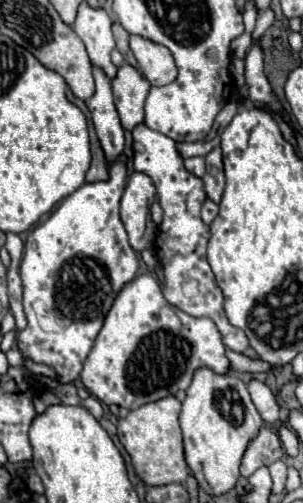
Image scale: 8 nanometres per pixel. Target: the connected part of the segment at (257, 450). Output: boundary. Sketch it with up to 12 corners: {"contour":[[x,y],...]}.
{"contour":[[268,428],[250,442],[240,474],[250,478],[258,468],[282,458],[278,434]]}

